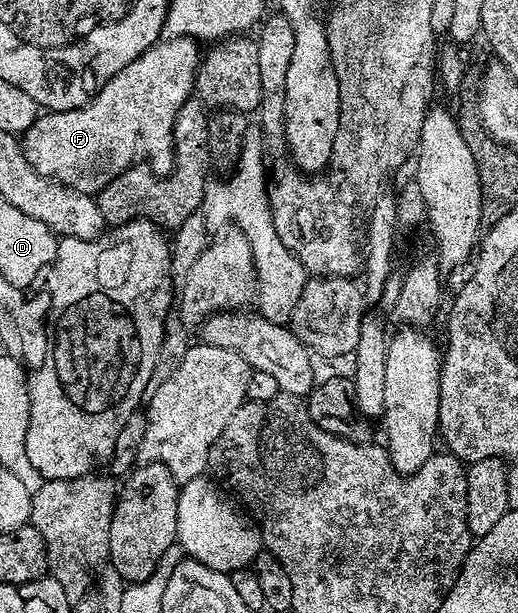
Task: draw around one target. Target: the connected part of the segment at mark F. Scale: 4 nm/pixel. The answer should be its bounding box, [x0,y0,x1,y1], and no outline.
[21,37,201,195]

